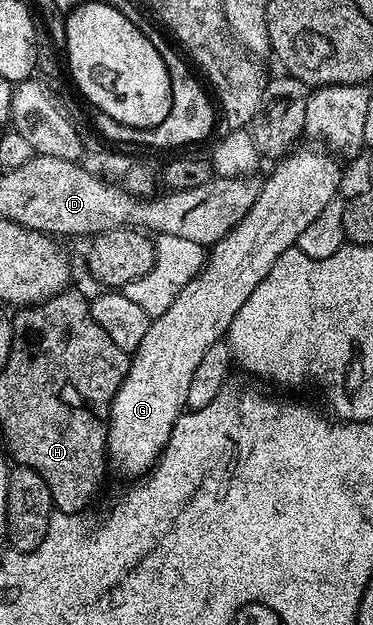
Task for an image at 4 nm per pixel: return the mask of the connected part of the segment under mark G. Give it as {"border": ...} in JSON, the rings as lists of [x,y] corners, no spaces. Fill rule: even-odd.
{"border":[[[328,149],[321,150],[301,150],[290,152],[276,163],[277,166],[266,177],[261,184],[261,191],[255,200],[255,204],[251,204],[251,210],[243,216],[243,220],[239,220],[239,224],[235,224],[235,228],[231,228],[231,232],[227,232],[211,249],[208,251],[205,264],[201,271],[192,278],[184,288],[179,291],[173,298],[169,299],[169,307],[167,312],[156,315],[150,321],[147,328],[147,336],[143,336],[143,344],[137,350],[134,350],[129,360],[129,371],[123,380],[123,384],[119,388],[119,392],[115,392],[115,400],[111,404],[111,412],[109,413],[109,452],[107,462],[110,467],[113,466],[121,474],[141,474],[137,476],[148,475],[149,471],[157,465],[158,458],[165,450],[167,440],[171,436],[171,432],[177,423],[177,417],[186,409],[185,401],[187,400],[187,391],[191,389],[191,376],[195,376],[195,368],[199,368],[199,360],[203,360],[203,352],[207,352],[207,348],[211,348],[211,344],[222,341],[229,333],[229,326],[235,320],[235,316],[239,312],[239,308],[243,308],[243,304],[247,304],[247,296],[251,296],[251,292],[255,292],[255,288],[259,288],[259,284],[267,276],[267,272],[271,272],[271,268],[275,264],[275,260],[279,260],[279,256],[283,252],[294,249],[297,244],[297,238],[303,232],[303,228],[307,228],[307,224],[311,224],[311,220],[315,220],[315,216],[319,216],[319,212],[323,212],[323,208],[327,208],[327,204],[331,204],[333,198],[338,197],[341,186],[341,166],[342,163]]]}

